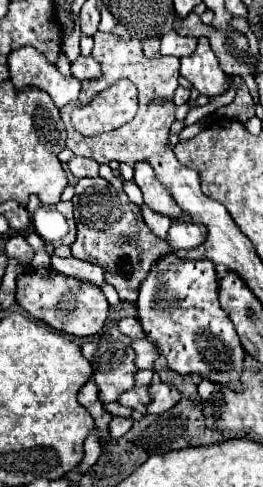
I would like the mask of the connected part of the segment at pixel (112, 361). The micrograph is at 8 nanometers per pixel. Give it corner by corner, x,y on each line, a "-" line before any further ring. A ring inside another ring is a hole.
111,329
107,333
101,333
101,335
91,337
89,341
83,343
81,351
91,361
91,367
93,367
93,383
97,385
99,399
103,403
117,401
123,391
131,389
135,385
135,373
137,373
137,367
135,367
135,351
131,347
131,339
125,337
125,335
121,335
117,329

